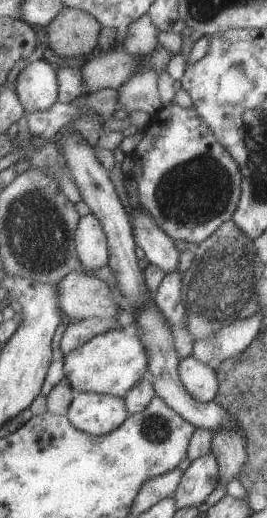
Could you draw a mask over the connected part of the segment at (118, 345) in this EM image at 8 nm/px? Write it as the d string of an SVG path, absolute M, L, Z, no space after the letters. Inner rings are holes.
M109 330L92 337L77 349L62 355L62 370L70 388L77 392L109 394L122 398L125 392L136 384L146 373L144 345L130 330Z

